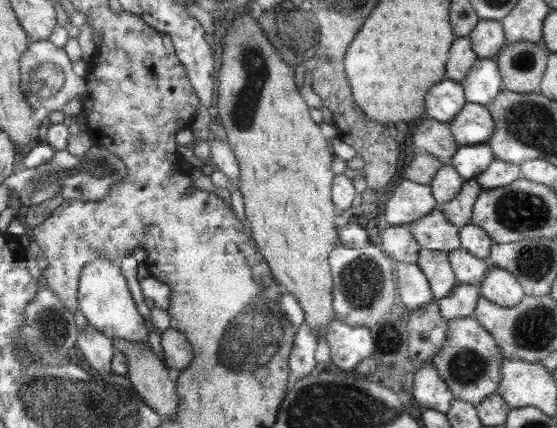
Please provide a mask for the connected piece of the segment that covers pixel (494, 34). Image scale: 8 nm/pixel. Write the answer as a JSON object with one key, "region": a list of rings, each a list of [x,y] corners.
{"region":[[[481,19],[476,28],[469,34],[471,47],[478,58],[496,57],[504,46],[504,32],[501,21]]]}

